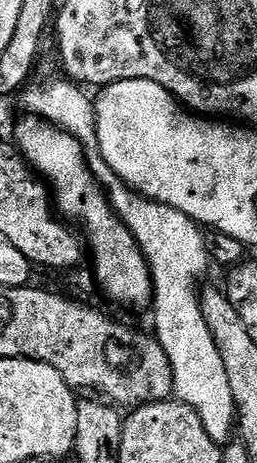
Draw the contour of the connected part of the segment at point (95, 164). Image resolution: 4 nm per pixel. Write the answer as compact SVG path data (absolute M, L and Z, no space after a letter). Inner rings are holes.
M69 80L61 81L51 86L31 85L21 95L22 102L30 109L27 111L33 117L44 118L53 126L67 130L89 155L90 171L94 179L108 195L110 207L117 212L118 219L128 228L128 232L132 232L150 266L150 275L154 281L152 334L172 364L174 398L192 408L196 416L200 416L208 436L215 440L229 439L236 430L232 391L228 385L228 376L224 373L224 363L220 360L220 351L216 349L216 340L212 340L212 332L208 332L208 323L204 320L198 286L198 281L212 269L212 261L205 248L203 227L184 216L184 212L137 194L119 180L116 172L108 168L104 156L98 153L98 115L95 103L81 85Z

